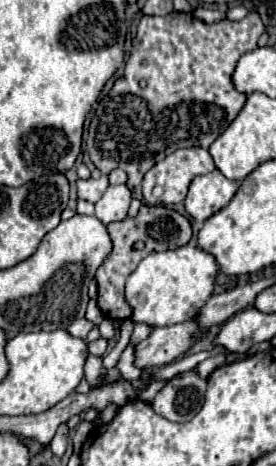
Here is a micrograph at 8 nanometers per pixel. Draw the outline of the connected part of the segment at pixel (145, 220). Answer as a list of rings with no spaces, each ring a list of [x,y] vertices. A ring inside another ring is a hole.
[[[144,204],[136,218],[124,218],[120,222],[108,224],[108,232],[112,236],[114,250],[108,256],[108,260],[102,264],[102,268],[98,268],[98,272],[96,272],[98,306],[100,306],[100,310],[104,312],[106,318],[110,318],[110,320],[114,320],[114,318],[126,320],[126,318],[130,318],[132,308],[124,300],[124,282],[136,270],[140,260],[148,254],[150,242],[152,242],[152,252],[154,250],[174,250],[174,248],[180,248],[180,246],[188,244],[188,240],[192,238],[192,226],[190,226],[190,222],[182,214],[178,214],[172,208]],[[140,240],[146,242],[144,250],[136,250],[134,248],[134,244],[140,242]]]

